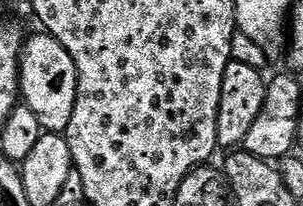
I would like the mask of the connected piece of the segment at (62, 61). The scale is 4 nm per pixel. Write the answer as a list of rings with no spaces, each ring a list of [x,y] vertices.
[[[48,33],[30,34],[21,52],[21,93],[24,106],[39,117],[39,125],[45,133],[63,133],[71,125],[71,113],[75,113],[77,100],[77,70],[75,61],[59,41]]]

